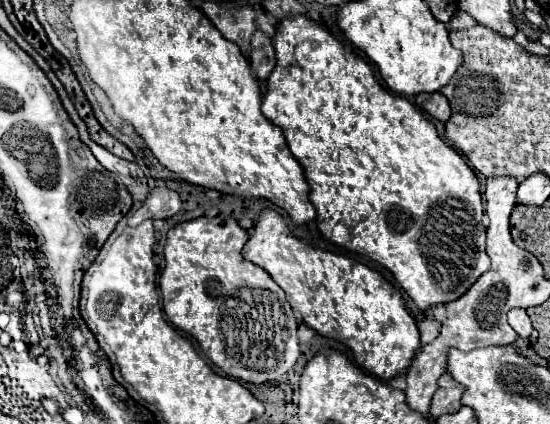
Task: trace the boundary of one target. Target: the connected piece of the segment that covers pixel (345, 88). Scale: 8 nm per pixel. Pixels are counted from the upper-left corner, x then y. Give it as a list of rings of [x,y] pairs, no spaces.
[[[294,16],[294,18],[284,18],[278,24],[276,36],[274,36],[274,50],[276,50],[276,68],[272,70],[268,78],[268,92],[262,102],[262,114],[276,126],[282,128],[288,146],[296,160],[302,164],[306,172],[306,180],[310,184],[310,200],[316,208],[316,222],[320,234],[330,240],[332,244],[338,244],[350,252],[368,256],[372,262],[380,262],[386,270],[392,272],[394,280],[406,290],[406,294],[414,300],[418,310],[434,308],[438,304],[448,304],[452,300],[458,300],[488,268],[490,268],[490,258],[486,254],[486,228],[484,228],[484,210],[482,210],[482,196],[480,196],[480,182],[474,174],[474,170],[468,166],[468,162],[460,156],[458,150],[448,146],[438,136],[438,130],[434,122],[430,122],[418,108],[414,108],[404,96],[398,96],[394,92],[388,92],[378,84],[374,78],[370,66],[360,60],[354,52],[344,50],[344,46],[322,26],[314,24],[312,20],[304,16]]]

